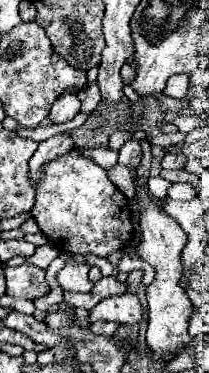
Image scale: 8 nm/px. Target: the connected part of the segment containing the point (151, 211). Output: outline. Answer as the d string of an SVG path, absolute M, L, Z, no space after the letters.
M140 200L142 206L142 218L140 218L140 228L142 228L142 240L138 246L138 254L142 260L146 260L154 270L156 278L148 286L148 330L146 330L146 342L154 352L164 352L164 354L176 354L180 346L188 344L192 336L188 334L188 320L190 320L190 300L186 292L180 286L180 254L186 246L186 232L178 226L174 218L168 214L160 212L150 200Z

